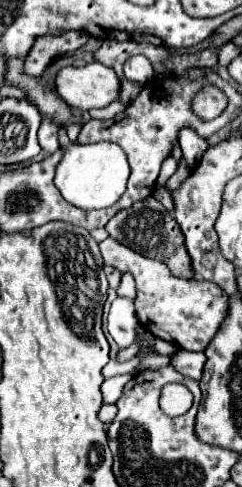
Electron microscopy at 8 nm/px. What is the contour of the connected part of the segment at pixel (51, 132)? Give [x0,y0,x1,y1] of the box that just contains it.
[38,119,58,153]

